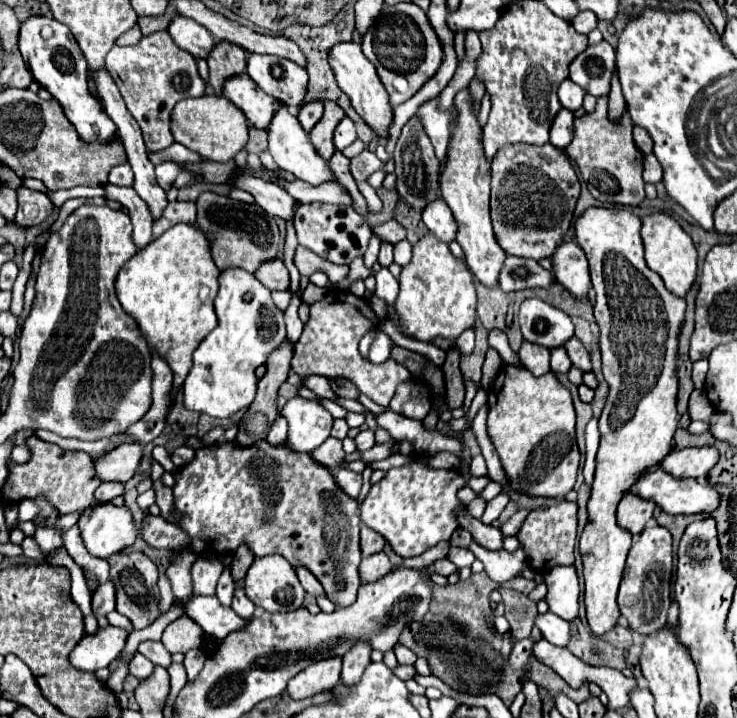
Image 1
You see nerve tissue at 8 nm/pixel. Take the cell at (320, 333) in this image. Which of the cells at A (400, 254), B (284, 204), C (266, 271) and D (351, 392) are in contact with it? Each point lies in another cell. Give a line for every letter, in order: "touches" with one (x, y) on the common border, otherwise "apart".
A: apart
B: apart
C: apart
D: touches (349, 380)

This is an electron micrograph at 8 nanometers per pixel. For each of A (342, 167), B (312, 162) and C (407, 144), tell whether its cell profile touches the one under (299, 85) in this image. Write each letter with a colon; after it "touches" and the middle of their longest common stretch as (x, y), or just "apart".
A: apart
B: touches (285, 104)
C: apart

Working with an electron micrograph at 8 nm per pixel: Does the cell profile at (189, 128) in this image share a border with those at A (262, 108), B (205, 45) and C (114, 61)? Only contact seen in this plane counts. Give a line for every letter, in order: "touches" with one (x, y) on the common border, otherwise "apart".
A: touches (236, 107)
B: apart
C: touches (173, 109)

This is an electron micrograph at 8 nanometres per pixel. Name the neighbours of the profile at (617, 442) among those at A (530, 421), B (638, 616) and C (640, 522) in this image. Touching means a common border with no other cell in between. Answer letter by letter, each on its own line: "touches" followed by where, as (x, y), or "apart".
A: apart
B: touches (621, 579)
C: touches (616, 518)

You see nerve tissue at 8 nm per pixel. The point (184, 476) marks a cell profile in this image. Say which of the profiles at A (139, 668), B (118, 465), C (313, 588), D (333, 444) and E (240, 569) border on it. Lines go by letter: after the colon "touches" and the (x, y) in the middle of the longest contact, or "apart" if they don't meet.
A: apart
B: apart
C: touches (313, 576)
D: touches (320, 464)
E: touches (247, 548)

